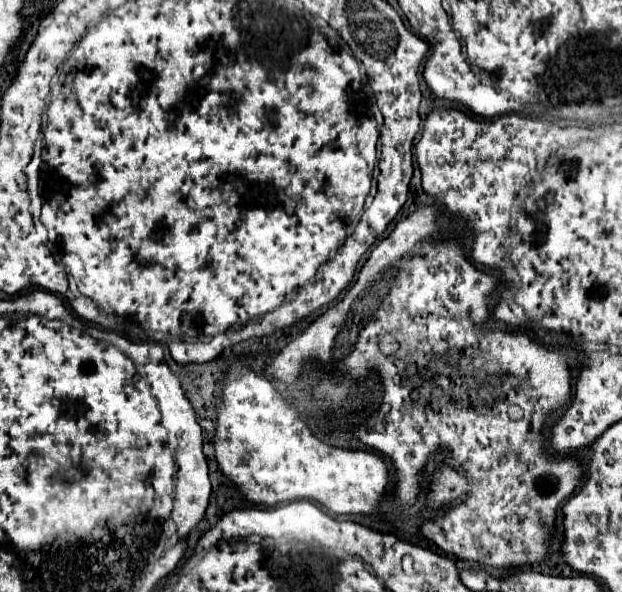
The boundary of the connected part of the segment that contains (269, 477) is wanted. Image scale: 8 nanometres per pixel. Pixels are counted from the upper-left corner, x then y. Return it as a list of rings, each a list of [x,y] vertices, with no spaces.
[[[235,362],[229,370],[223,390],[223,404],[217,408],[217,432],[213,438],[215,458],[219,462],[221,472],[237,484],[239,492],[255,502],[273,506],[287,500],[317,500],[325,508],[335,514],[377,514],[377,506],[381,496],[385,494],[387,484],[387,466],[385,462],[371,450],[349,450],[337,448],[321,442],[313,436],[309,426],[297,416],[297,412],[281,400],[279,392],[265,376],[257,376],[243,366],[243,362]]]

